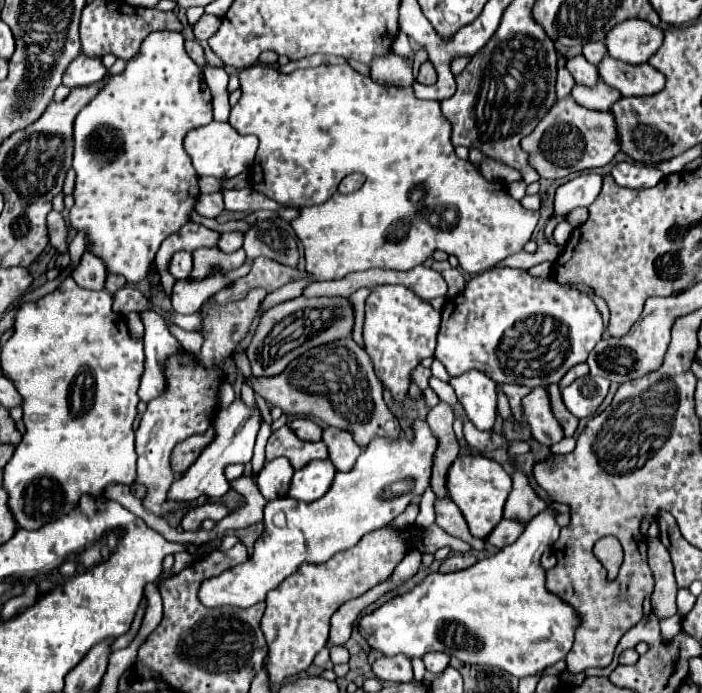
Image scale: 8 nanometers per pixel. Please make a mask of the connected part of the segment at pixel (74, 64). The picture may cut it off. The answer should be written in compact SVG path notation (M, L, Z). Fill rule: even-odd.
M80 54L70 62L70 66L64 72L64 86L80 88L80 86L92 86L100 82L106 76L106 68L102 66L100 58L88 58Z

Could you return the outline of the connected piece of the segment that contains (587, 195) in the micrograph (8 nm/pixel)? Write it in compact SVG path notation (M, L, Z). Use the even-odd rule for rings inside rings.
M580 174L574 180L558 186L553 215L562 216L578 206L590 206L602 188L602 176L598 174Z

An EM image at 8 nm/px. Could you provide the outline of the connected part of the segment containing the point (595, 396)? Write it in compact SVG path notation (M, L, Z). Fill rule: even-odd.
M582 376L562 390L562 400L576 418L586 418L592 416L602 404L608 386L610 382L602 376Z

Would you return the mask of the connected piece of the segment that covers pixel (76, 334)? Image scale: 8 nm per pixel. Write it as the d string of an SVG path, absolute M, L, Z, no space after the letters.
M66 276L54 292L20 306L14 334L2 346L2 372L24 398L26 436L4 468L8 508L18 528L38 530L74 510L82 494L90 494L94 500L102 502L104 490L110 484L130 486L136 480L132 424L140 400L136 390L142 368L142 342L130 338L126 320L112 310L112 296L106 290L92 292L80 288L72 276Z

